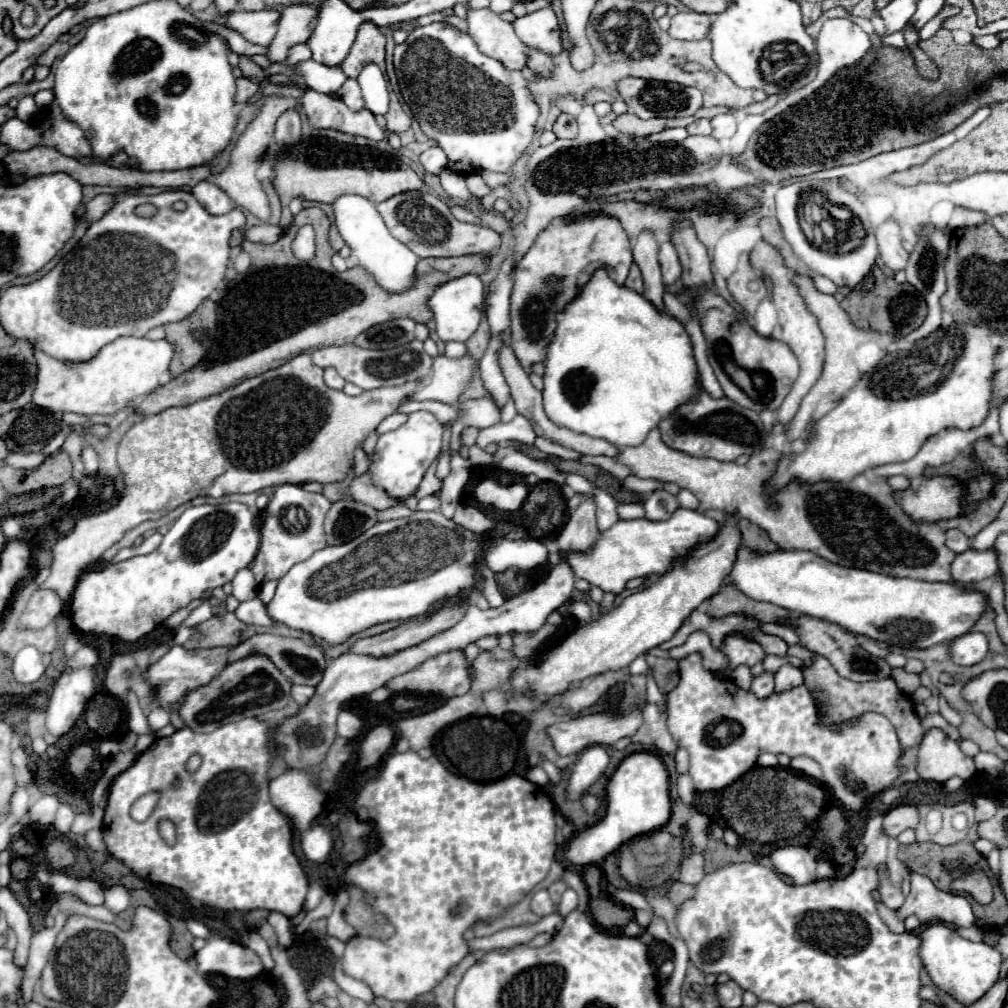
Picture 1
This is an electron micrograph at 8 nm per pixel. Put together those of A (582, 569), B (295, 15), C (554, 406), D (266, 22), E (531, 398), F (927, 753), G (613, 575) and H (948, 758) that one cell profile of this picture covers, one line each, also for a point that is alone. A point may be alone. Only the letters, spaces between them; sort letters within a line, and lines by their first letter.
A G
B
C
D
E
F H

